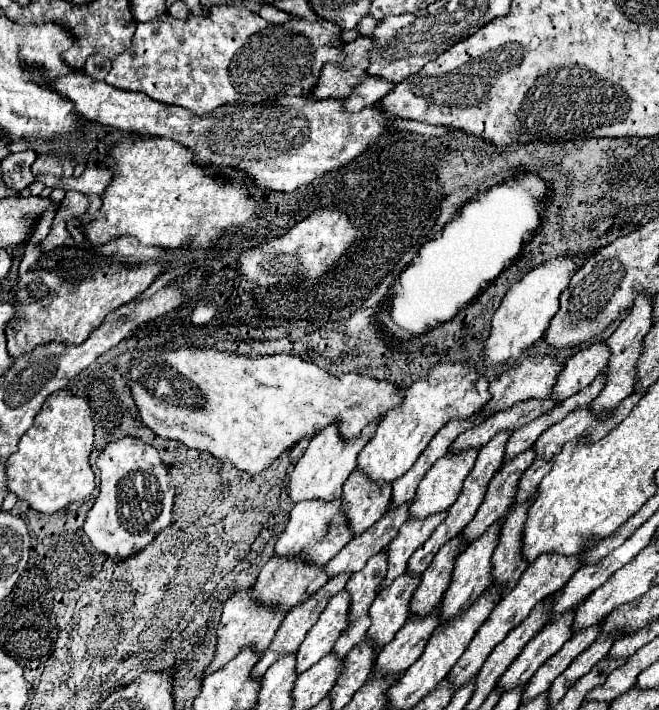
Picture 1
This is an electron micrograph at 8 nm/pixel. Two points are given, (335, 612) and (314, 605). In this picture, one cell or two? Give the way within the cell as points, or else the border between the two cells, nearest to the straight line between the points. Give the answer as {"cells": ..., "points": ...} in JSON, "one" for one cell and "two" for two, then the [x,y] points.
{"cells":"two","points":[[296,655],[307,632],[317,623],[329,600],[335,594],[341,592],[341,590],[346,589]]}

